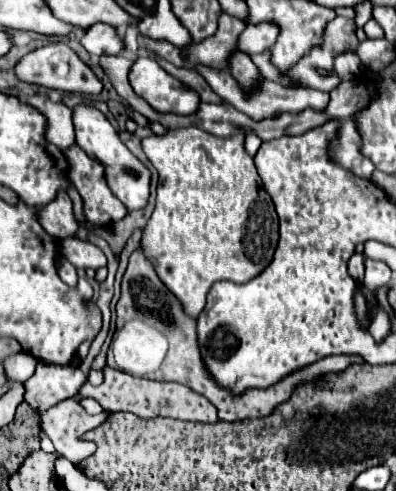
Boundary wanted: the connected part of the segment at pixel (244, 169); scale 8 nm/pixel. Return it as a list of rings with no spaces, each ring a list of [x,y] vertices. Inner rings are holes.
[[[198,127],[168,129],[166,135],[154,135],[142,139],[142,149],[148,161],[158,171],[158,185],[156,209],[142,231],[140,249],[144,249],[146,257],[152,259],[152,265],[160,281],[176,295],[176,299],[182,303],[184,313],[190,315],[192,319],[196,319],[198,313],[204,309],[206,295],[216,281],[232,281],[238,285],[248,283],[268,267],[278,245],[276,211],[250,209],[254,207],[256,201],[260,201],[262,187],[254,161],[252,157],[246,155],[242,143],[244,135],[222,139]]]

